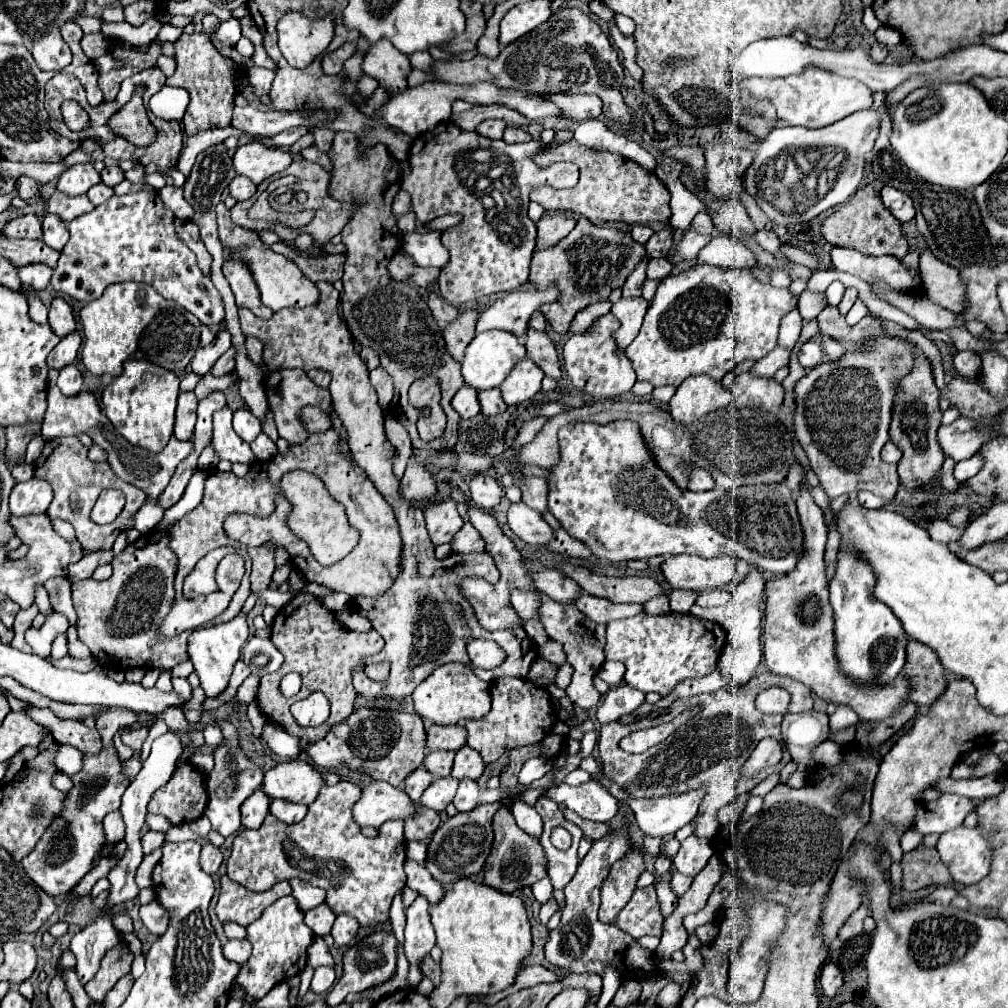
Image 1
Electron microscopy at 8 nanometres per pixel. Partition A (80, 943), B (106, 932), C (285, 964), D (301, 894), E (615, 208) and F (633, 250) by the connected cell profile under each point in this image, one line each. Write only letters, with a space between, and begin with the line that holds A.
A B
C
D
E
F

